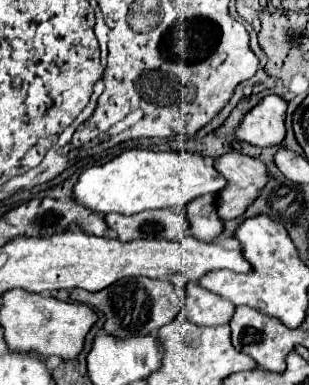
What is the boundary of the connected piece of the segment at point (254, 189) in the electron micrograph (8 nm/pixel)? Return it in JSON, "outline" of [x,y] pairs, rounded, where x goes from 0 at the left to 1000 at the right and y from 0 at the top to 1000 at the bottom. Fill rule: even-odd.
{"outline":[[[741,395],[696,416],[702,442],[741,462],[741,483],[715,494],[709,514],[709,566],[754,571],[773,566],[812,525],[825,525],[871,468],[864,431],[812,405]]]}

